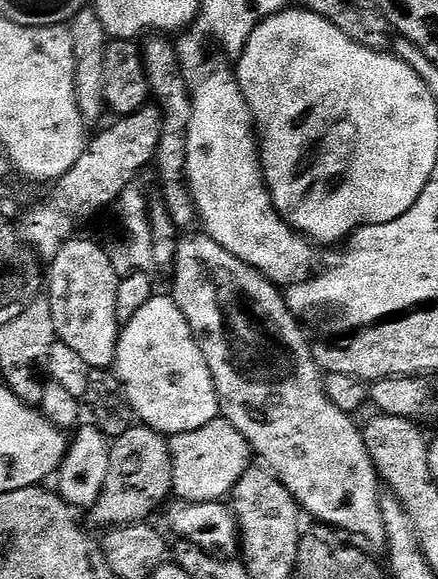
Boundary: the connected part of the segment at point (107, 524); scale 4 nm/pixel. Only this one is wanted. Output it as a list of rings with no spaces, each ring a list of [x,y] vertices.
[[[133,426],[111,441],[108,453],[110,470],[106,470],[106,486],[102,486],[98,502],[90,509],[93,522],[100,530],[111,530],[151,521],[152,512],[163,509],[164,499],[172,496],[172,455],[168,440],[152,428]]]

